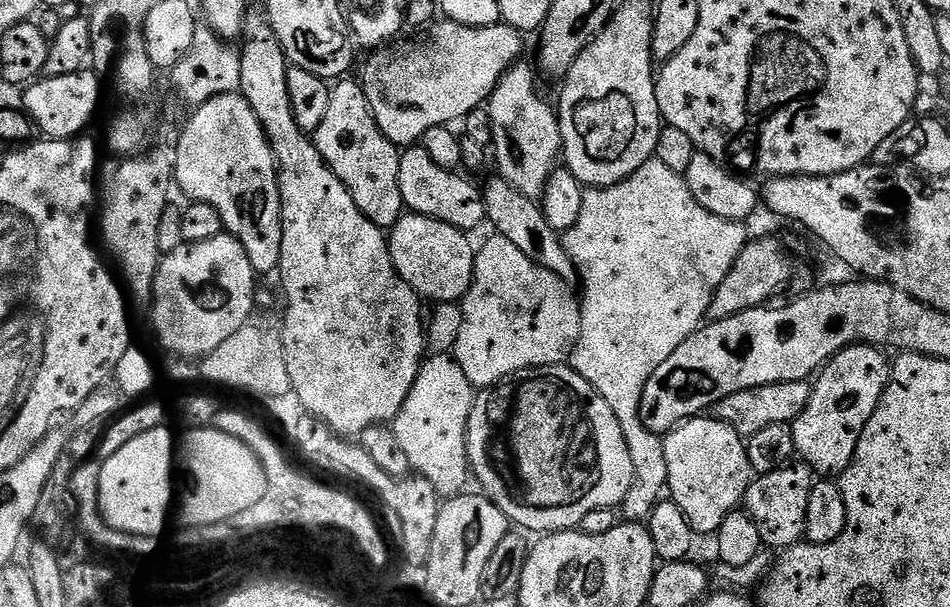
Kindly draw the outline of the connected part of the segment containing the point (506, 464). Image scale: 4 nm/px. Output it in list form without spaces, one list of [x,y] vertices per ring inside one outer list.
[[[567,363],[524,369],[502,378],[487,390],[477,391],[476,401],[472,404],[468,419],[466,446],[468,467],[475,483],[476,480],[480,483],[479,491],[492,500],[494,506],[502,510],[502,514],[506,514],[509,522],[528,534],[579,529],[582,518],[586,518],[590,510],[615,509],[623,505],[626,494],[630,494],[630,486],[634,482],[634,462],[630,462],[630,446],[626,446],[626,434],[622,434],[622,426],[618,426],[618,418],[614,418],[614,410],[610,410],[606,398],[602,398],[602,394],[598,394],[598,390],[594,390],[594,386],[590,386],[590,382],[586,382],[586,378],[582,378],[582,374],[578,374]]]

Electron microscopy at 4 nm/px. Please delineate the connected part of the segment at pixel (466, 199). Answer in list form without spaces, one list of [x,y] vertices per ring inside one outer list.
[[[423,146],[405,147],[401,151],[400,161],[398,162],[398,186],[402,190],[405,209],[417,216],[425,216],[426,218],[434,218],[438,222],[446,222],[465,234],[472,234],[472,231],[480,223],[483,225],[486,220],[484,194],[479,187],[475,188],[470,181],[463,180],[460,175],[459,171],[442,170],[442,166],[438,166],[438,162],[434,162],[434,158],[430,158],[430,154],[426,154]]]

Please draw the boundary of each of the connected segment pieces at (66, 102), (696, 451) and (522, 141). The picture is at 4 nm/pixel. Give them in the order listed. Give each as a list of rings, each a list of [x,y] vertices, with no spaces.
[[[81,70],[61,76],[47,76],[29,83],[23,89],[23,111],[32,121],[35,131],[49,140],[72,140],[96,116],[96,107],[100,104],[99,77],[92,70]]]
[[[693,418],[685,420],[664,436],[664,449],[668,475],[667,491],[670,493],[670,499],[679,506],[682,514],[686,514],[686,522],[690,522],[693,533],[715,534],[722,526],[722,522],[726,522],[730,513],[737,511],[743,505],[746,490],[754,479],[745,437],[740,436],[731,425],[721,420]]]
[[[517,62],[496,84],[496,89],[486,101],[490,126],[492,127],[491,151],[494,153],[494,164],[499,179],[510,182],[514,190],[533,198],[539,198],[544,192],[546,182],[552,177],[552,172],[558,166],[562,156],[562,134],[560,133],[560,118],[555,107],[552,108],[540,97],[540,88],[536,85],[538,72],[531,63]]]

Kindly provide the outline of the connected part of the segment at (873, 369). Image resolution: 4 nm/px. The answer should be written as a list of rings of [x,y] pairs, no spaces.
[[[850,345],[837,352],[815,377],[811,385],[808,405],[798,414],[796,420],[791,422],[791,425],[796,456],[807,464],[817,477],[838,478],[852,465],[858,438],[862,438],[862,430],[866,430],[866,422],[870,422],[874,410],[878,410],[880,399],[888,385],[888,379],[892,376],[889,357],[886,358],[883,354],[885,353],[881,349],[873,345]]]

